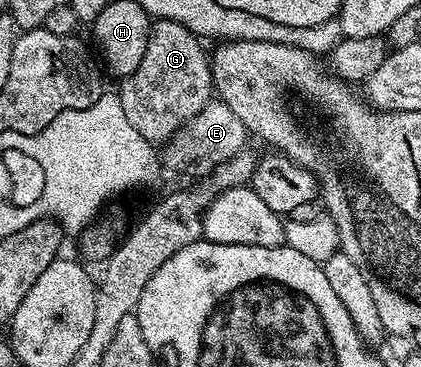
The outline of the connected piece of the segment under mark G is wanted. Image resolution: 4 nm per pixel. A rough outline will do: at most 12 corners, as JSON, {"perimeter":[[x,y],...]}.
{"perimeter":[[151,23],[119,84],[126,120],[163,144],[213,101],[201,39]]}

